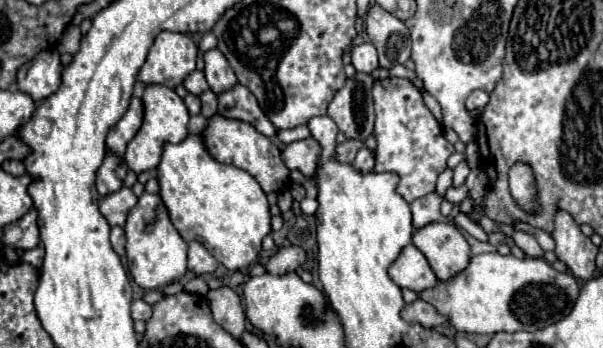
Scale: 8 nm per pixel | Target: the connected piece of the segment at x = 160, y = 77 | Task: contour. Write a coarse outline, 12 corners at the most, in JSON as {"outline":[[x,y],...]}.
{"outline":[[162,31],[138,73],[176,89],[196,69],[190,35]]}

